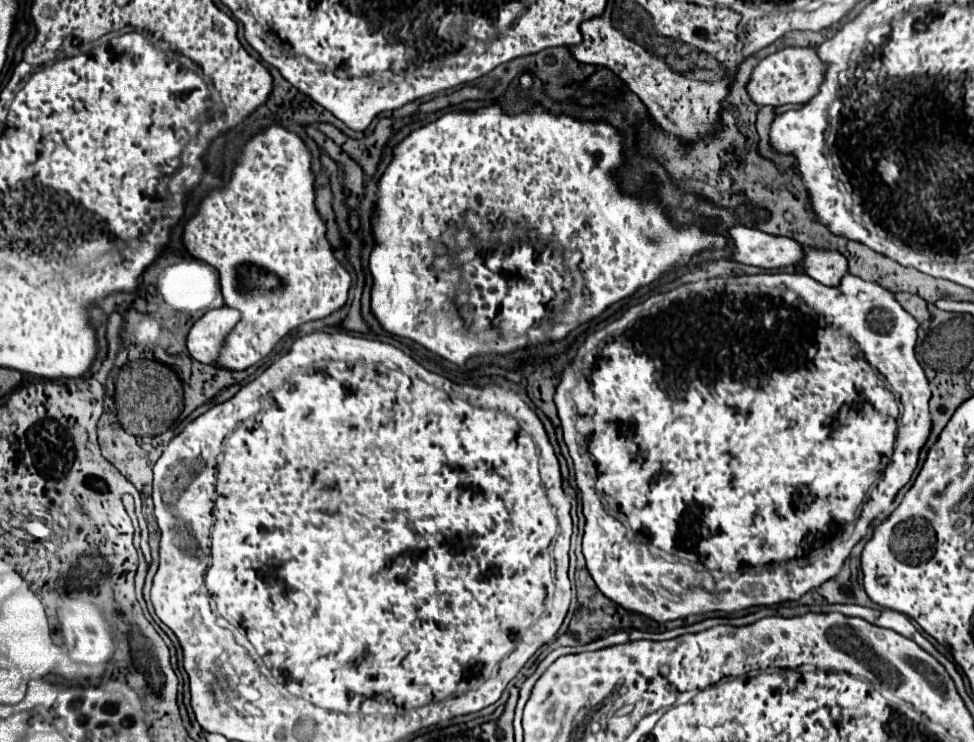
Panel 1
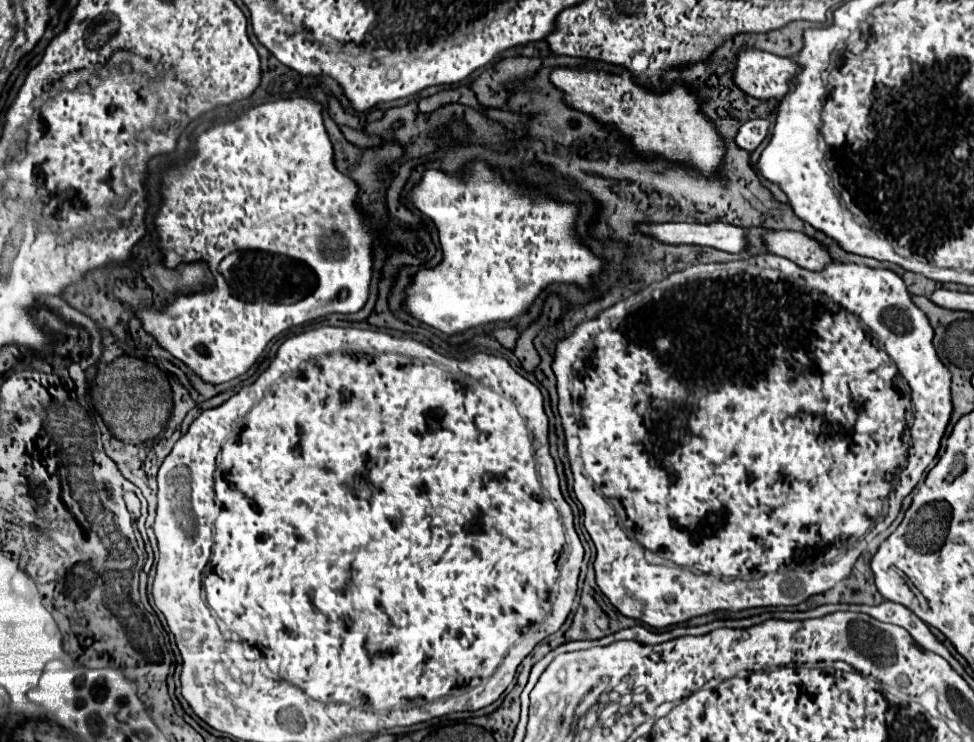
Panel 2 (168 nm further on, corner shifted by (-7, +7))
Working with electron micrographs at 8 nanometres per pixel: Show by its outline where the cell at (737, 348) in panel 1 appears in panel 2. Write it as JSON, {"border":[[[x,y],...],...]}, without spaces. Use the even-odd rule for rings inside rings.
{"border":[[[773,254],[735,262],[687,266],[669,274],[661,282],[649,284],[627,300],[621,300],[599,312],[593,320],[581,322],[567,338],[557,342],[553,354],[553,372],[557,378],[559,414],[565,434],[567,458],[573,472],[573,490],[583,506],[583,526],[591,534],[591,540],[597,548],[597,560],[593,566],[595,582],[601,592],[623,616],[659,630],[717,610],[739,612],[759,606],[795,606],[813,594],[823,594],[837,582],[845,580],[861,554],[861,546],[847,542],[859,540],[867,534],[873,538],[885,530],[897,518],[903,498],[917,486],[919,478],[939,452],[953,404],[951,372],[939,360],[933,346],[933,336],[933,326],[913,304],[905,282],[895,272],[841,262],[831,262],[819,272],[809,272],[791,260],[777,258]],[[801,290],[819,290],[831,300],[817,296],[817,292]],[[837,304],[841,308],[837,308]],[[685,456],[689,456],[689,464],[681,460]],[[611,500],[621,502],[625,508],[625,520],[619,520]],[[627,518],[629,526],[633,526],[629,530],[623,528],[627,526]],[[637,542],[641,548],[659,554],[663,560],[671,560],[675,566],[649,564],[645,556],[637,556]],[[691,570],[699,570],[701,574],[715,574],[719,578],[695,576]]]}

